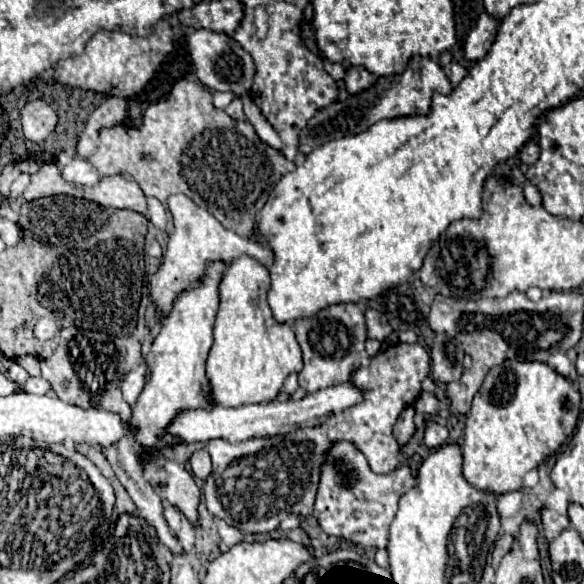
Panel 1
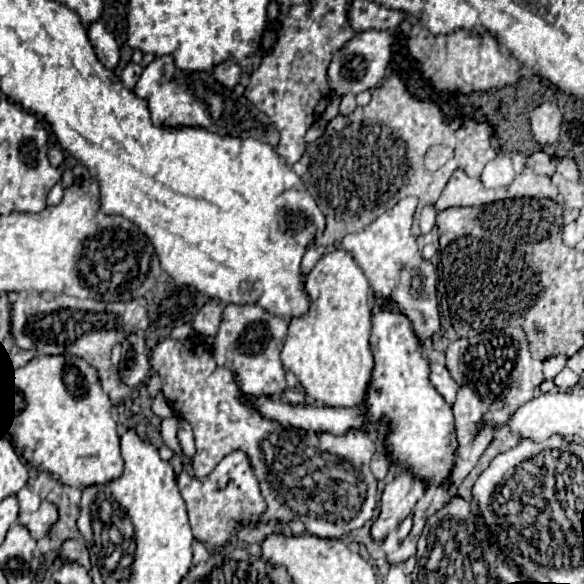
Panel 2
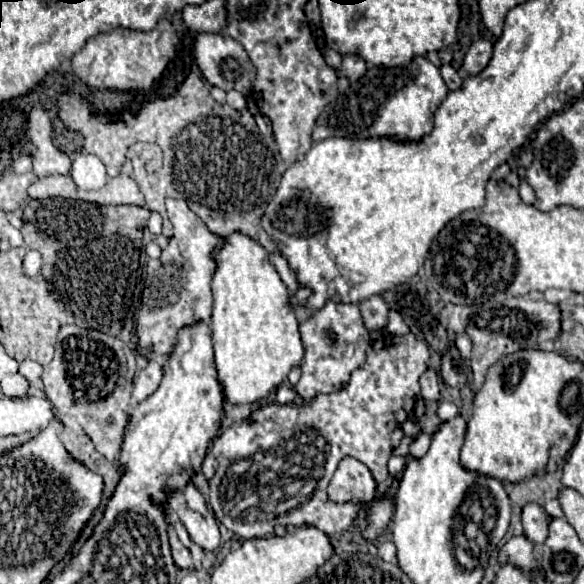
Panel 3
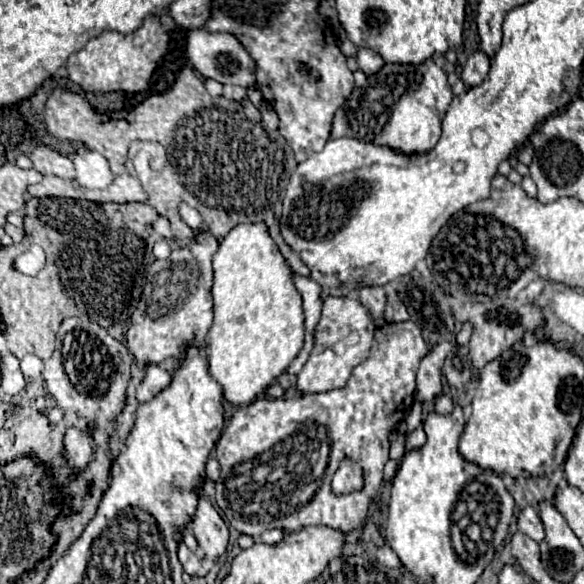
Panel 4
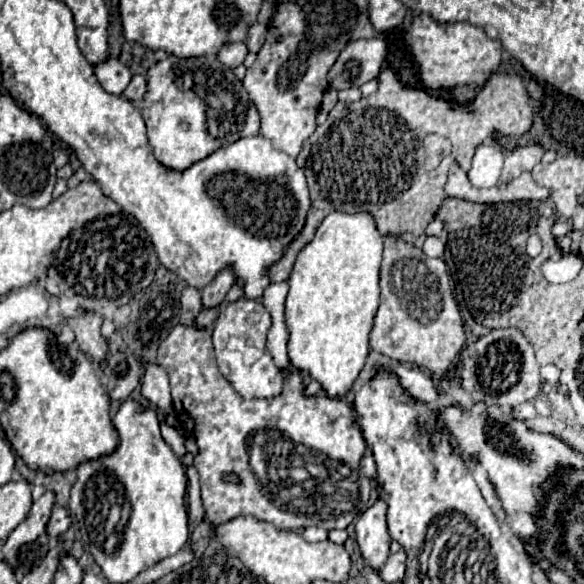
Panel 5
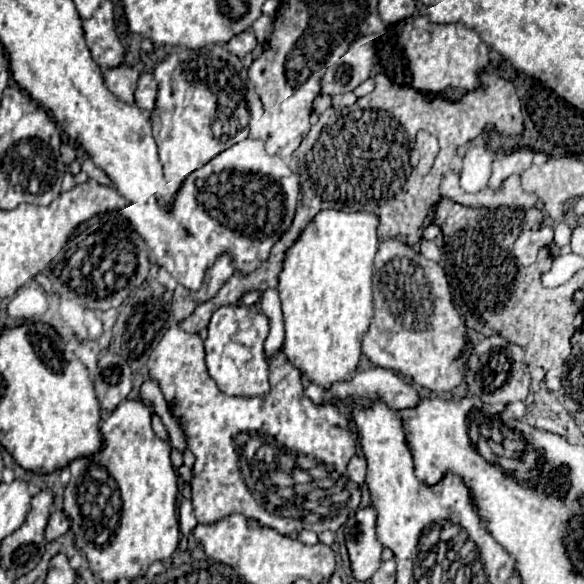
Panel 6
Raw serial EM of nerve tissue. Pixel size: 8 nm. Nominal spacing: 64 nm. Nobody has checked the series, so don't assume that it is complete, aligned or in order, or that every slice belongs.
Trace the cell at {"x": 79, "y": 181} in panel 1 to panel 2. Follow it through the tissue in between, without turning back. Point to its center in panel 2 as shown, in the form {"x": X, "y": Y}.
{"x": 498, "y": 173}

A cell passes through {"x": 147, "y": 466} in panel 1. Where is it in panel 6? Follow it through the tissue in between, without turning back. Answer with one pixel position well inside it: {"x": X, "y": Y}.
{"x": 365, "y": 553}

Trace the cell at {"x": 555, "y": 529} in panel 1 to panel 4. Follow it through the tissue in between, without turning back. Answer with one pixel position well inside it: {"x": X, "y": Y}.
{"x": 529, "y": 524}

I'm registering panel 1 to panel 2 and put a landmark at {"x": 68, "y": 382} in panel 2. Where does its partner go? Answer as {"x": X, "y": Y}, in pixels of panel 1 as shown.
{"x": 515, "y": 382}

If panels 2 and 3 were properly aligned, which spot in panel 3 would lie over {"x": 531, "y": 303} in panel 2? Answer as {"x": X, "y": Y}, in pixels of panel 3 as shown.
{"x": 52, "y": 303}

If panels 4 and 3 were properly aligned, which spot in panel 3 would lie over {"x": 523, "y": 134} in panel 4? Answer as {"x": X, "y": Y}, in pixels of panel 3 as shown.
{"x": 523, "y": 135}

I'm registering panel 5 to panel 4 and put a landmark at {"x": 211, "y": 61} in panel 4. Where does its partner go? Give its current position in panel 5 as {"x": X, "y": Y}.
{"x": 365, "y": 66}

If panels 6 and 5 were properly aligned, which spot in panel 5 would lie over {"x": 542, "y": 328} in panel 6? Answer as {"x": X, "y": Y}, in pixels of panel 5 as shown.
{"x": 549, "y": 324}

